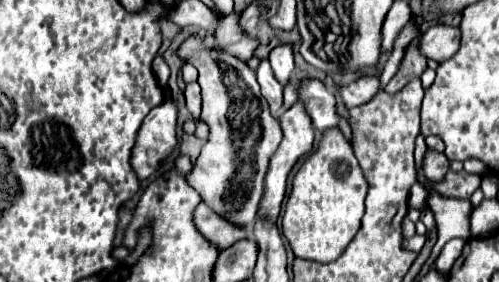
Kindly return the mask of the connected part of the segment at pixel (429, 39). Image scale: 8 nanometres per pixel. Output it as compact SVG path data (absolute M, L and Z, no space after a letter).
M436 24L422 34L420 50L426 58L432 58L436 62L448 60L458 52L458 48L460 48L460 28L456 26Z

